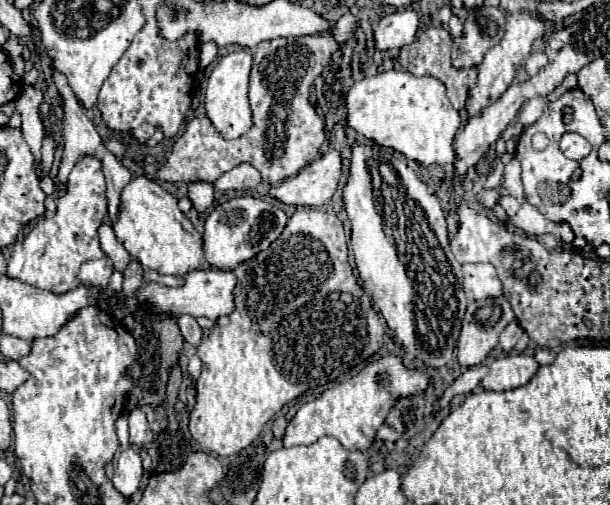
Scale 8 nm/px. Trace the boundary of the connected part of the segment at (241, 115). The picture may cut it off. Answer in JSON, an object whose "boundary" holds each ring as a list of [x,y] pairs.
{"boundary":[[[235,50],[227,52],[217,60],[217,66],[213,68],[207,88],[205,88],[205,110],[213,126],[229,140],[239,138],[251,128],[251,108],[247,102],[247,82],[249,82],[249,70],[251,70],[253,54],[249,50]]]}

